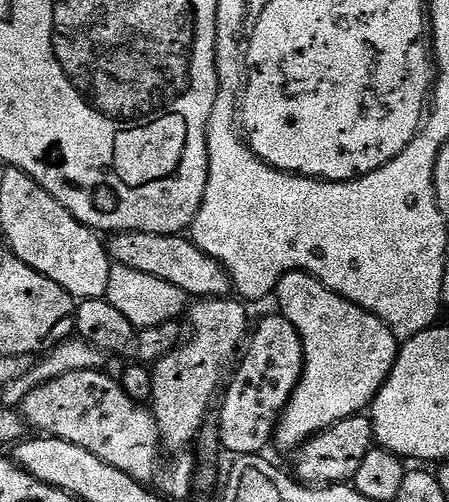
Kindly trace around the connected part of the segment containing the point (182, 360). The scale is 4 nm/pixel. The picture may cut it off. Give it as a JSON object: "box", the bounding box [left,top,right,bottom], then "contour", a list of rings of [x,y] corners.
{"box":[149,296,248,453],"contour":[[[227,296],[196,299],[189,308],[191,337],[188,340],[186,337],[179,347],[165,354],[165,358],[161,358],[151,368],[153,390],[149,407],[157,422],[162,447],[168,453],[182,453],[190,449],[187,448],[190,444],[192,447],[198,441],[203,423],[212,415],[213,405],[220,395],[224,383],[223,371],[232,367],[248,339],[248,305],[242,299],[231,299]]]}

